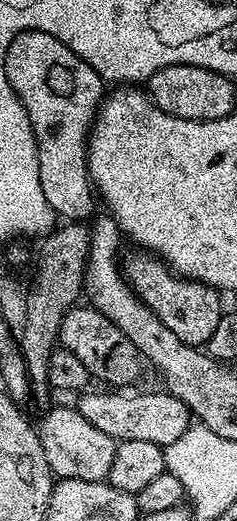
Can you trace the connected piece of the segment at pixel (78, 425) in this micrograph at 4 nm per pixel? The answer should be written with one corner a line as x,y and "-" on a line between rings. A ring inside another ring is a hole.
77,408
50,409
43,415
42,422
40,420
37,422
36,428
40,447
44,447
44,459
48,459
48,467
55,478
67,477
68,479
84,479
85,481
106,481
109,478
116,442
114,438
104,435
104,431
92,427
92,423
88,423
88,419
84,419
78,413

